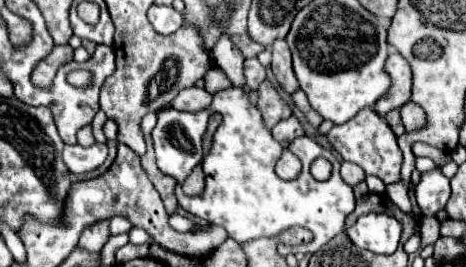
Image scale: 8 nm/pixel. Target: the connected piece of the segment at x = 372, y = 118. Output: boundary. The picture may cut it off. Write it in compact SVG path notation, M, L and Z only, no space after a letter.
M372 107L358 111L350 121L346 121L346 125L334 125L326 137L332 143L332 147L342 155L344 161L352 161L360 165L366 171L366 175L376 175L386 185L398 183L402 179L400 177L402 151L396 143L396 135L388 127L388 123L374 113Z

